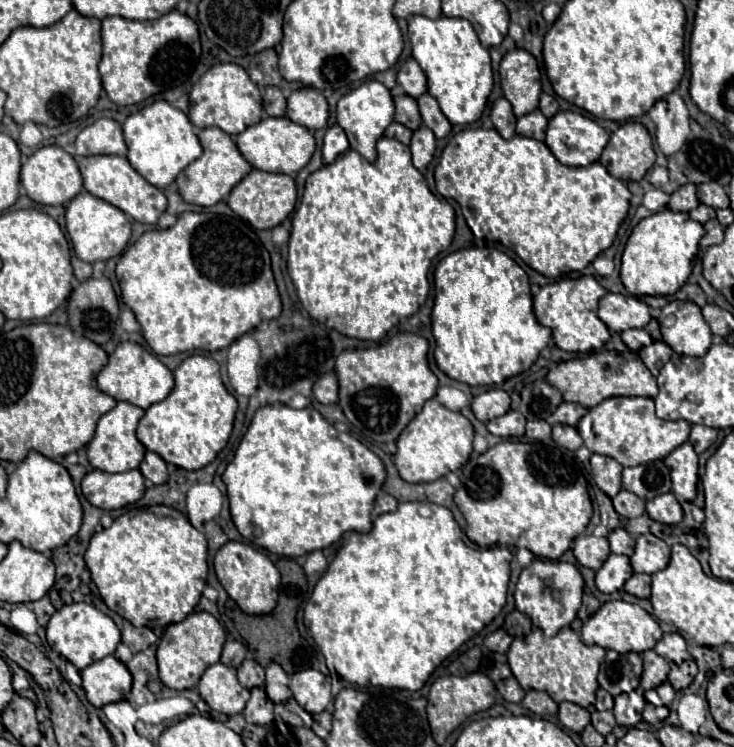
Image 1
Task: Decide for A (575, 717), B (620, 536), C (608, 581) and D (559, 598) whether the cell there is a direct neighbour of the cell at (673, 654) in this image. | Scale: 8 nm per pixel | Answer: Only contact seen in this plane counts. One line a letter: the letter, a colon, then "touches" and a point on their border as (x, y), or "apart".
A: apart
B: apart
C: apart
D: apart

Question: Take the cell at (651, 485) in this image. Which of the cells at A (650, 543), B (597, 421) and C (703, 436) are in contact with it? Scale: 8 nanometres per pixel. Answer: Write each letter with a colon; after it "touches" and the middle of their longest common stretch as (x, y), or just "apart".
A: apart
B: touches (642, 463)
C: apart

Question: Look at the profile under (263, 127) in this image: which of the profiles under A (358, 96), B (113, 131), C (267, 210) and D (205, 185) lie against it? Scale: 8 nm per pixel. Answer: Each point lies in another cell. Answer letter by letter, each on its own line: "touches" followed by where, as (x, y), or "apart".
A: apart
B: apart
C: touches (272, 172)
D: touches (241, 153)

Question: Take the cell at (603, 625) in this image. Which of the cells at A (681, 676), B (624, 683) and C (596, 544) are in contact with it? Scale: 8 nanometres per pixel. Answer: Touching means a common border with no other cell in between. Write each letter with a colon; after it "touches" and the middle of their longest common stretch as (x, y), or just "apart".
A: apart
B: touches (622, 653)
C: apart

